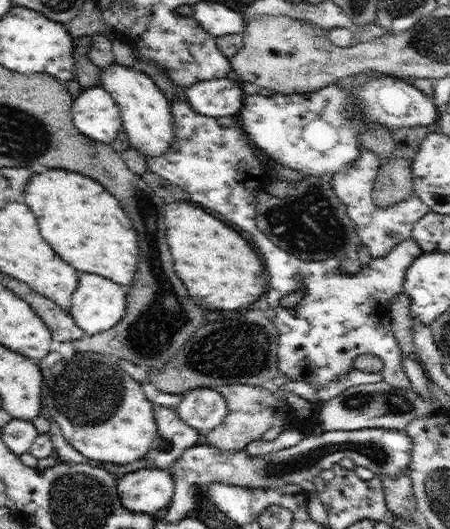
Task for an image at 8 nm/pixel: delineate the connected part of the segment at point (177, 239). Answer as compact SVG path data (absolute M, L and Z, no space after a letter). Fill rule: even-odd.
M189 201L166 202L166 237L174 259L174 269L182 277L184 285L188 287L188 293L194 303L210 305L214 309L243 310L260 299L260 295L266 291L266 279L262 275L264 267L258 259L258 253L250 247L250 243L238 235L238 231L230 229L226 223L218 221L216 217L208 215L206 209L198 209L198 205L188 205Z

